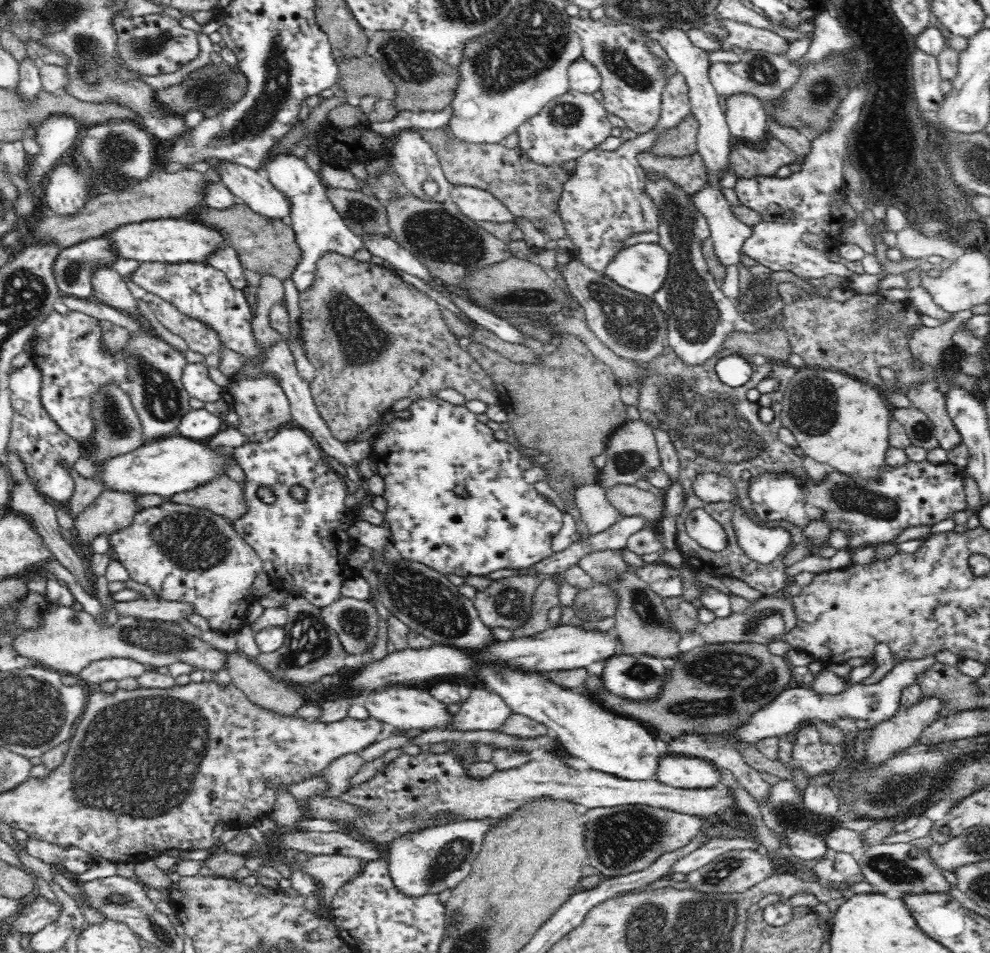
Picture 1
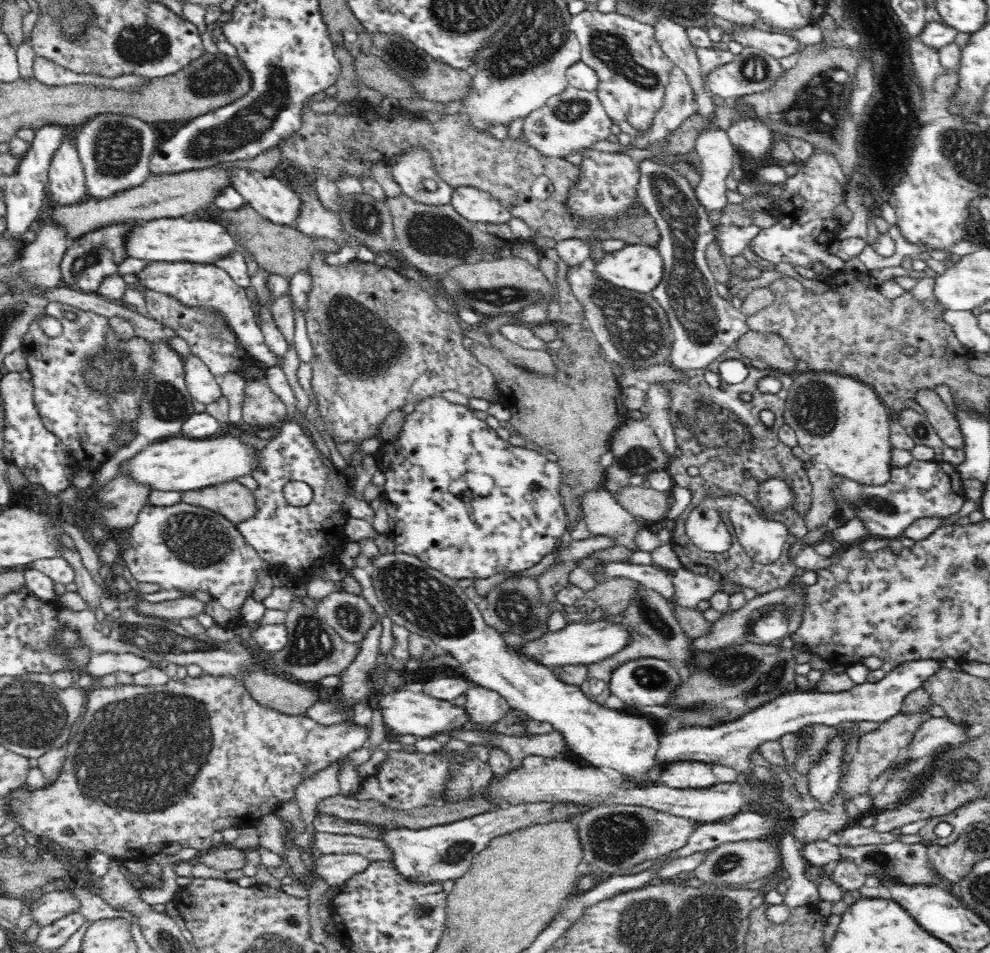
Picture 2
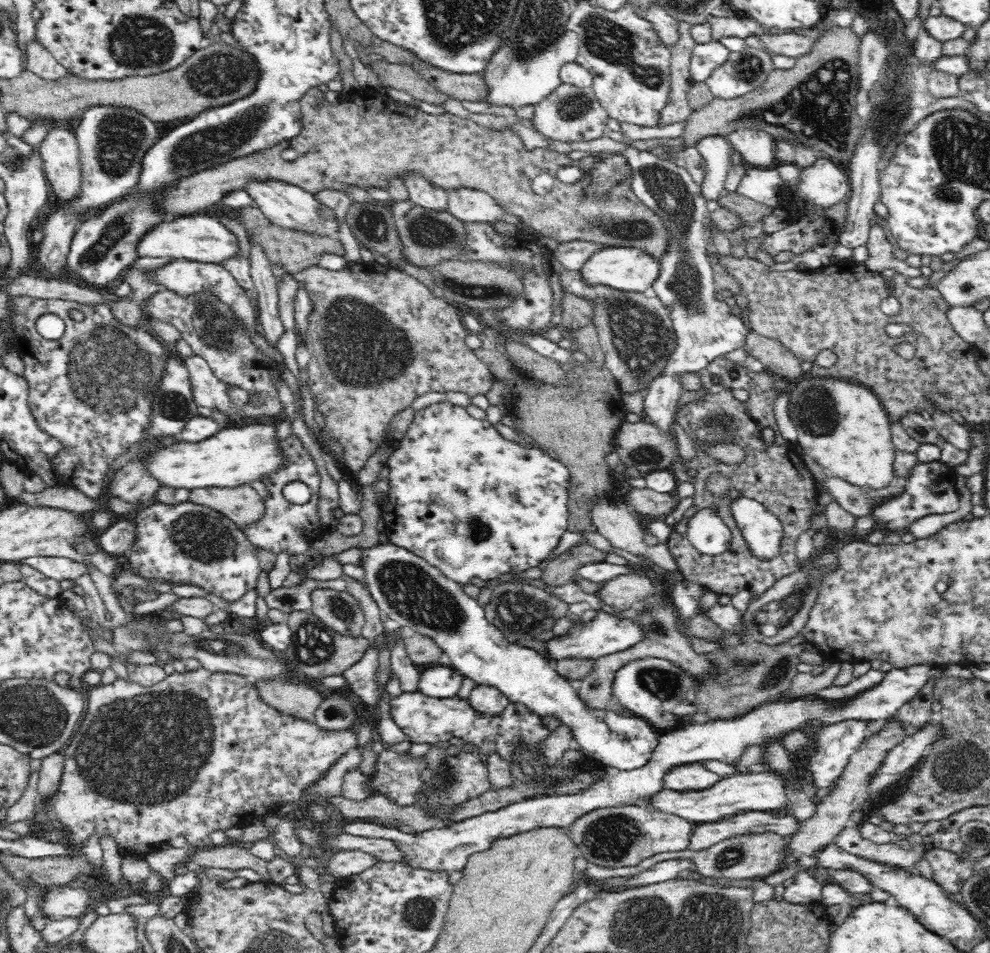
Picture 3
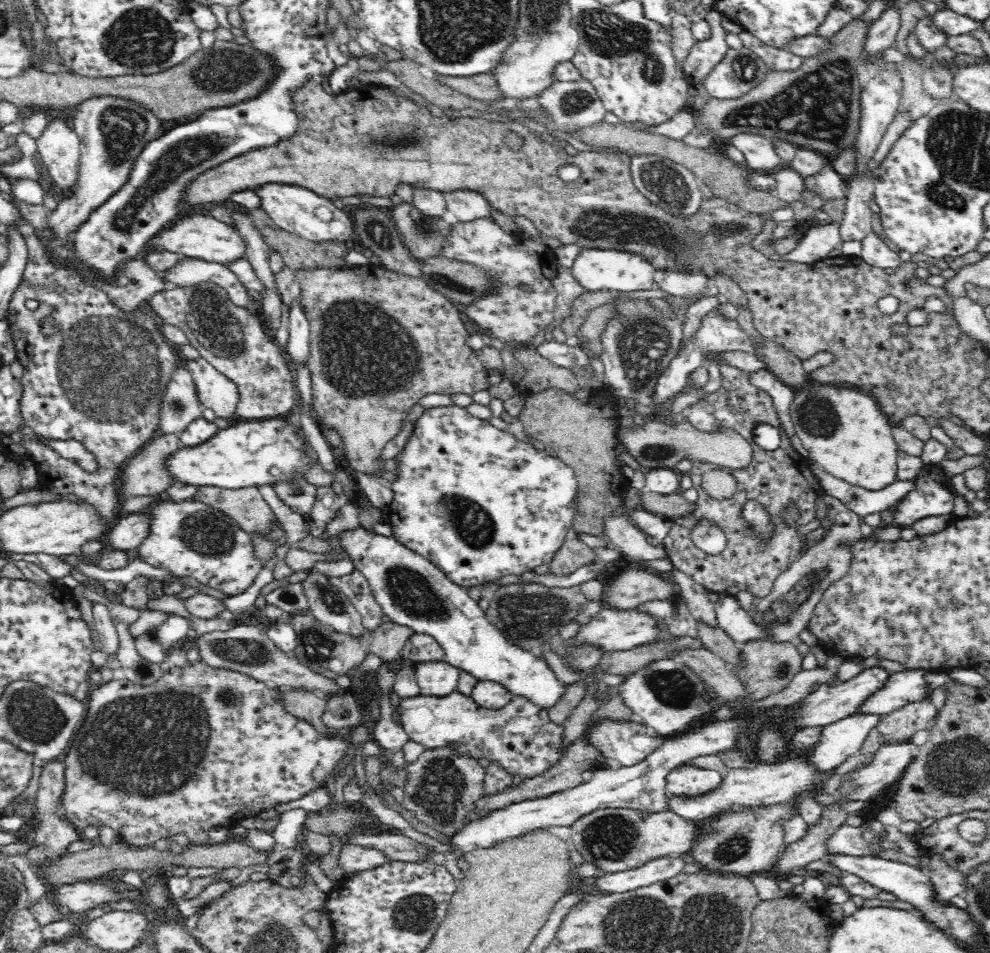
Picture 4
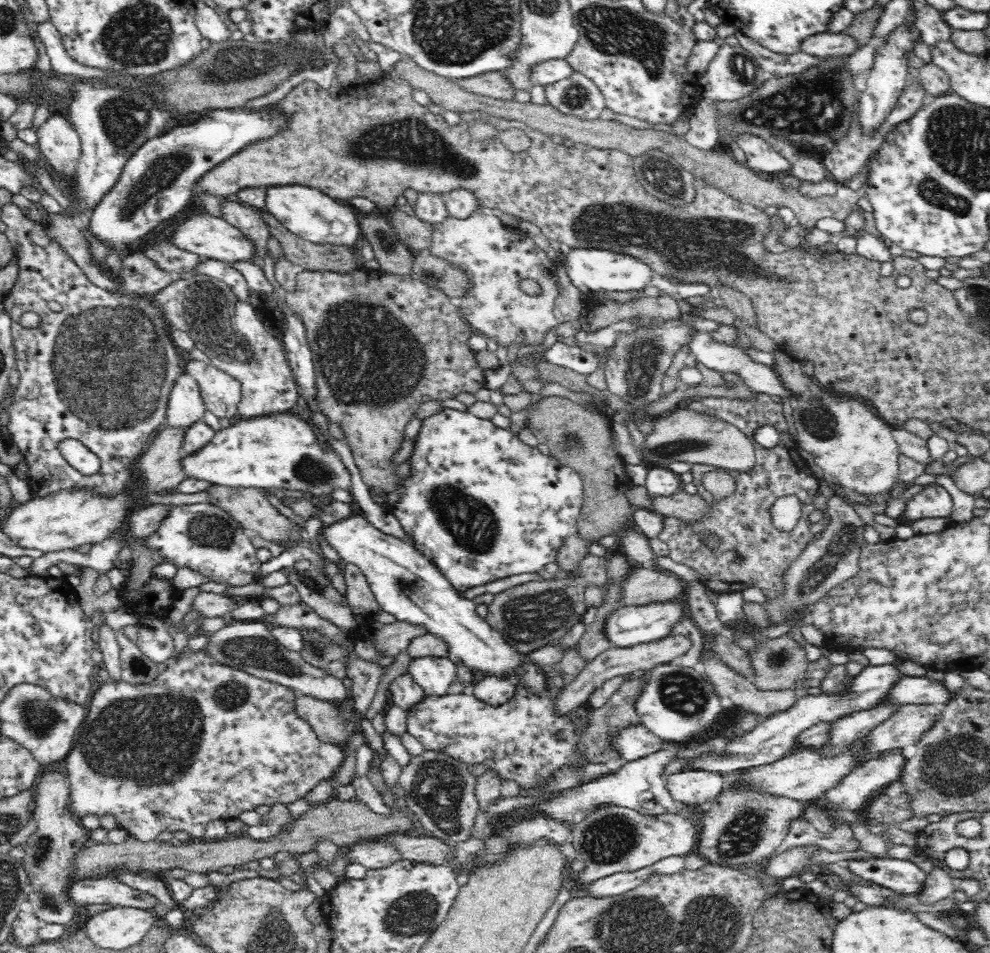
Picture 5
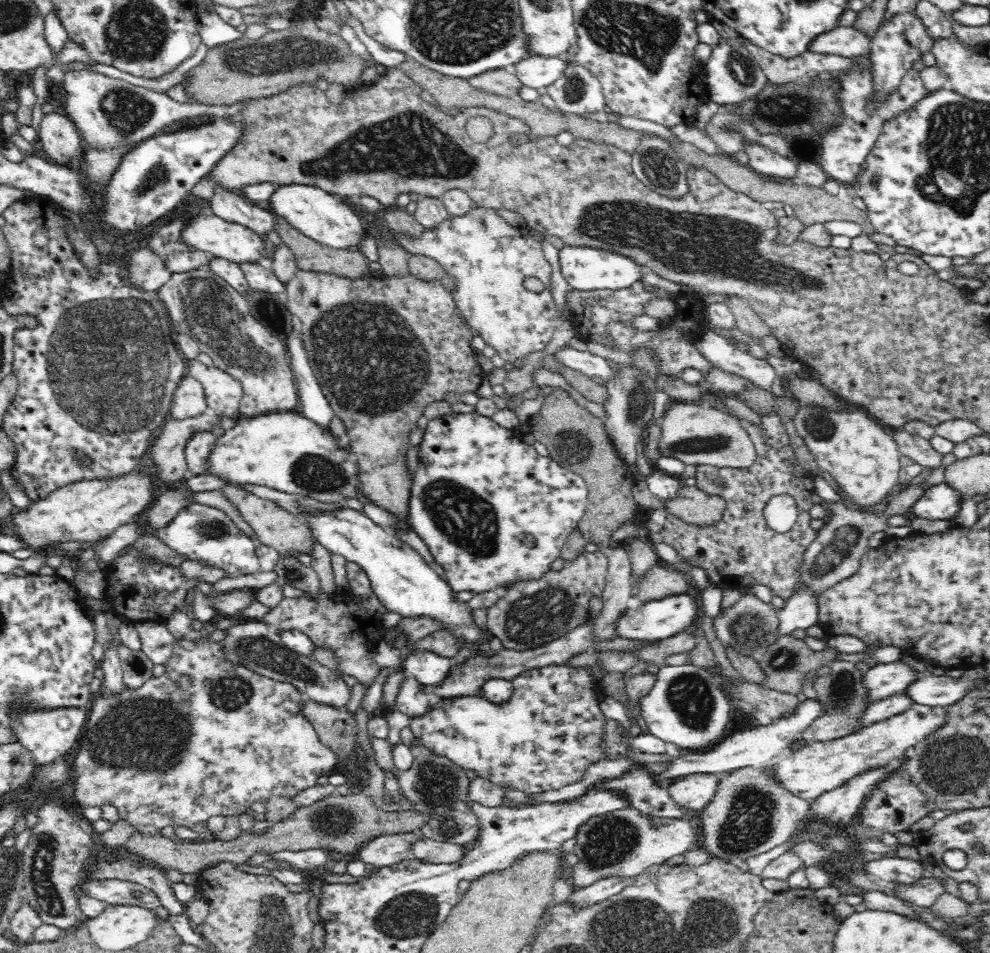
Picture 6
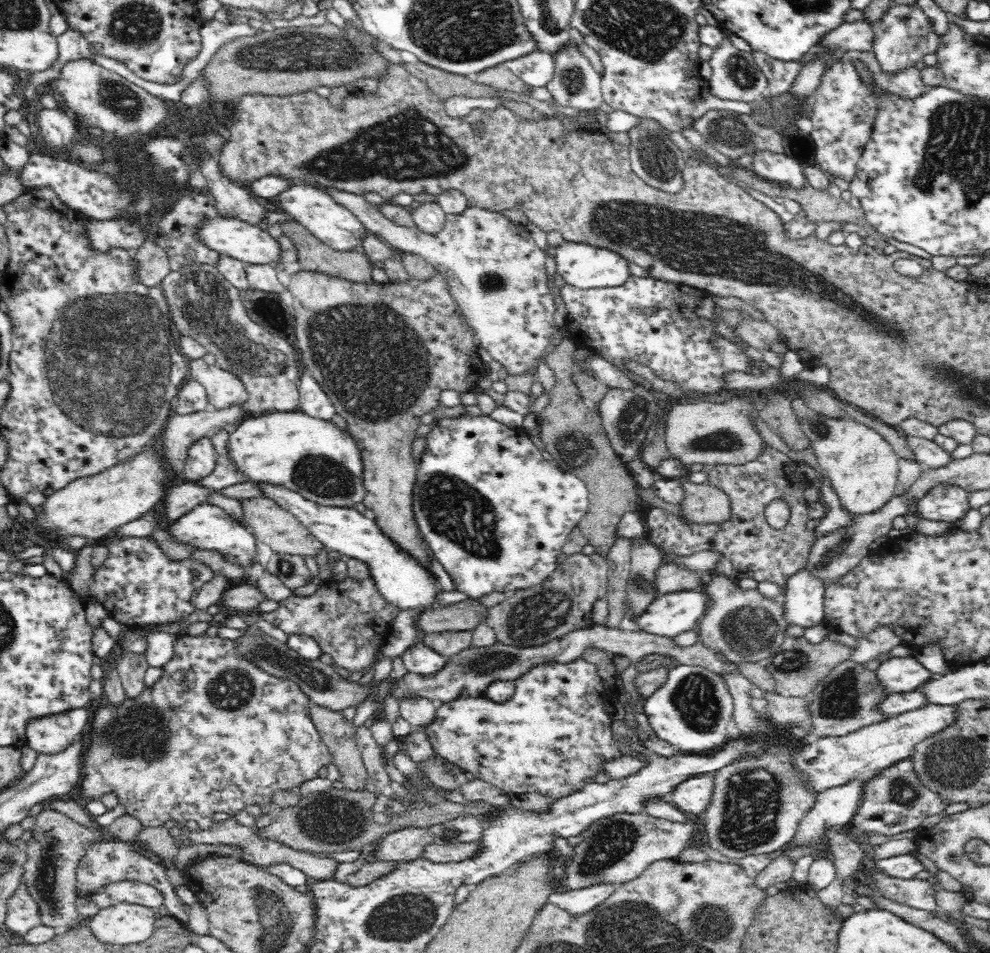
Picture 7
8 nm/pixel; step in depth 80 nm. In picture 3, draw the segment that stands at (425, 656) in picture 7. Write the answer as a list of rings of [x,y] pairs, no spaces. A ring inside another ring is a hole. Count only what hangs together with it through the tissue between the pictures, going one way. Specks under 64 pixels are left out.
[[[430,664],[420,667],[418,688],[422,694],[434,698],[456,695],[463,675],[452,666]]]

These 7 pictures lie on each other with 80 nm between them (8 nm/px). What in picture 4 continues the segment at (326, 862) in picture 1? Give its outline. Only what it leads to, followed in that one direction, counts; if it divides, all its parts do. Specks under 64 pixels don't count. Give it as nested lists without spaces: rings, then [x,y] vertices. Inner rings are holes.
[[[354,843],[344,844],[338,855],[338,860],[340,868],[344,868],[349,875],[380,868],[386,862],[391,861],[386,851],[376,847],[355,845]]]

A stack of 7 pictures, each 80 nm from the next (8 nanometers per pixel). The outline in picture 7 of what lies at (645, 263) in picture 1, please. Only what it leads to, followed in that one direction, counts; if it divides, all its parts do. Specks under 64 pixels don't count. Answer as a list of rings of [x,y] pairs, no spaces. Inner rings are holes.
[[[564,241],[554,248],[556,270],[562,280],[581,289],[596,289],[621,285],[630,275],[628,261],[617,252],[582,241]]]

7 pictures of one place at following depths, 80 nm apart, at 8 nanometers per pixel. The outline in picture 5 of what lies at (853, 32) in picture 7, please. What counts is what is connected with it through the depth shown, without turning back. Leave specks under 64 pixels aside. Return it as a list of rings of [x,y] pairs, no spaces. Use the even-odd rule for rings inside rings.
[[[826,32],[812,36],[802,44],[802,52],[818,57],[848,57],[859,50],[859,41],[845,32]]]

